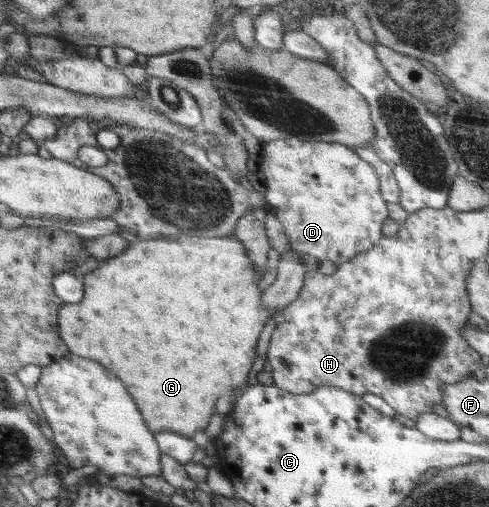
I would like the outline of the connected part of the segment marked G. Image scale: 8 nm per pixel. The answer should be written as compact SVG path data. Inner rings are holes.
M160 236L156 239L143 240L132 238L129 248L117 257L101 263L100 267L83 275L84 294L79 303L64 303L58 312L59 335L73 355L87 357L101 363L109 373L119 377L127 393L133 397L135 405L139 407L149 431L171 431L193 438L195 433L204 430L209 425L211 415L216 413L215 403L223 389L231 389L233 385L241 385L247 375L251 373L253 361L256 357L259 335L269 318L268 312L262 307L260 298L263 293L262 275L253 269L247 251L235 236L223 238L197 238L197 237L167 237Z

